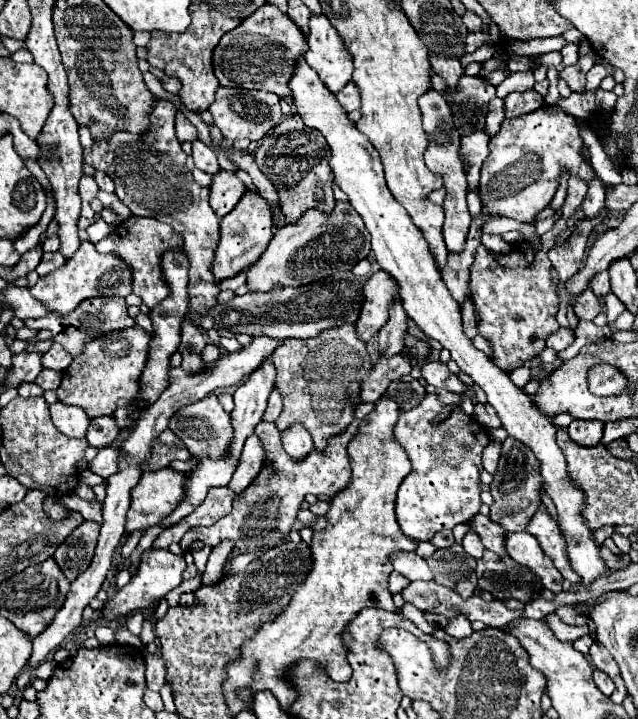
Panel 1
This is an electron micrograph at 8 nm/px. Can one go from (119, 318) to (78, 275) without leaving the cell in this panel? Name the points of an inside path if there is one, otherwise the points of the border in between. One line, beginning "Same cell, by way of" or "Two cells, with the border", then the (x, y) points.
Two cells, with the border (48, 312), (66, 315), (71, 313), (71, 311), (74, 311), (82, 302), (85, 302), (85, 299), (95, 298), (98, 296), (121, 296), (125, 298)

